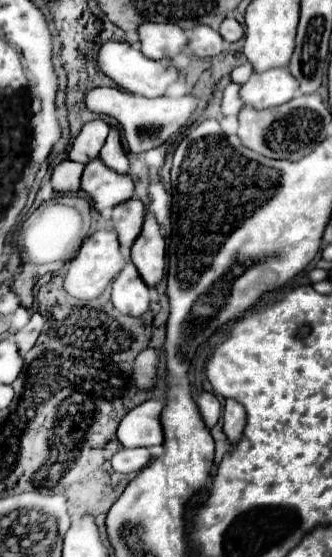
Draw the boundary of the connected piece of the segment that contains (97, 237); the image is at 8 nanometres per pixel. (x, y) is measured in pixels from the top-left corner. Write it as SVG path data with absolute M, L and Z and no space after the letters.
M96 231L82 243L78 255L70 261L68 273L64 279L64 289L68 295L76 299L88 299L88 301L96 299L104 293L108 283L122 271L122 267L124 267L124 257L120 255L116 233L114 231Z

